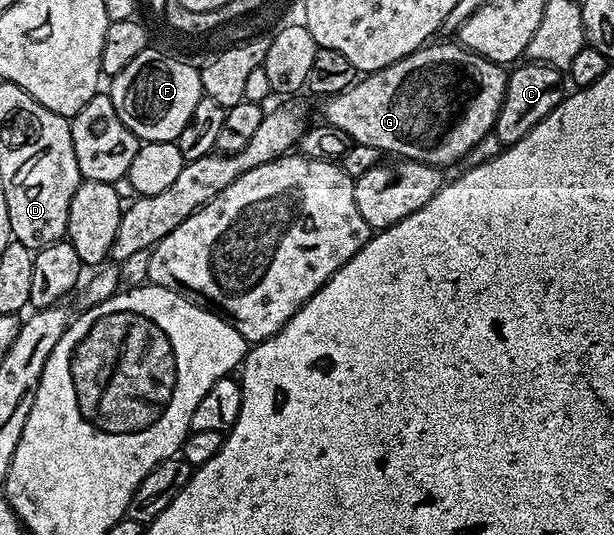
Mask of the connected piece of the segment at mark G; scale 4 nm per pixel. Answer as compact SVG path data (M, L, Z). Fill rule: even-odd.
M457 42L451 44L427 43L410 56L389 64L378 72L371 72L329 97L326 104L325 123L329 127L346 133L353 143L367 144L379 153L399 152L402 160L418 160L445 169L446 164L462 160L486 135L495 131L497 116L506 101L507 69L489 60L479 52L463 48Z

